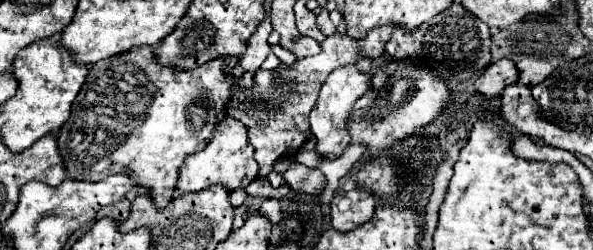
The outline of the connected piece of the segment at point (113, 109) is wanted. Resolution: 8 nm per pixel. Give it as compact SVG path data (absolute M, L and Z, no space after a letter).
M142 47L90 67L86 83L72 103L72 113L56 135L66 175L74 181L94 183L116 173L126 173L134 179L134 185L148 189L148 195L158 209L164 209L176 195L174 183L178 181L180 165L188 155L202 151L208 145L222 119L232 87L222 65L222 59L214 59L194 71L170 71L170 67L158 67L152 47Z

